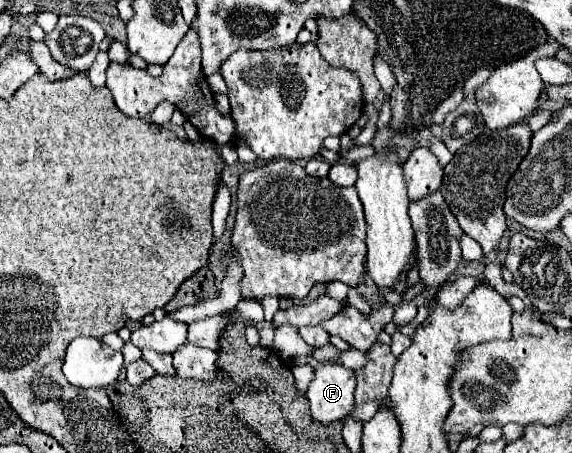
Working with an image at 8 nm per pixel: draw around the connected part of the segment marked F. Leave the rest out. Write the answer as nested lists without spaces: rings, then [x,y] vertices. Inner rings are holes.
[[[326,362],[316,368],[314,380],[306,392],[312,418],[320,424],[344,420],[354,410],[356,374],[338,362]]]

